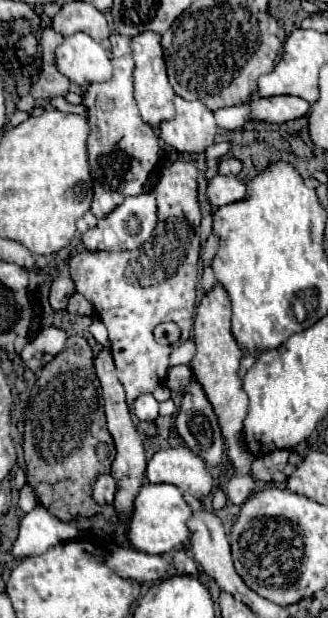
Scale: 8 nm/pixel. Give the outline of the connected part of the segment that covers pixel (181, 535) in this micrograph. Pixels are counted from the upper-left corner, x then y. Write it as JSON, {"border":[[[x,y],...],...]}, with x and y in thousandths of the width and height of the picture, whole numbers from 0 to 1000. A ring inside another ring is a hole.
{"border":[[[439,782],[409,807],[409,824],[390,840],[390,879],[433,895],[494,898],[567,882],[579,859],[567,853],[567,840],[579,837],[579,820],[555,804],[555,794],[512,782]]]}

